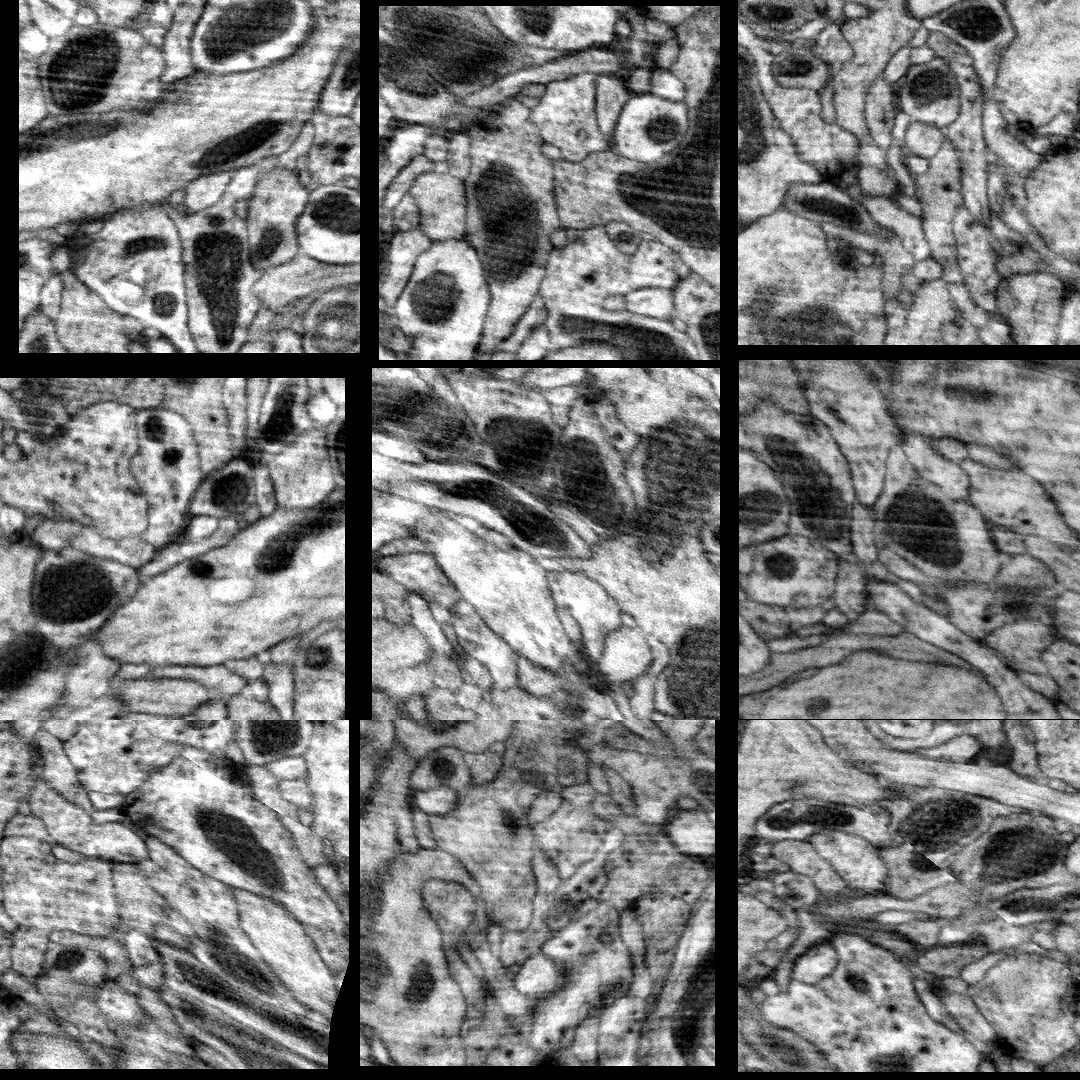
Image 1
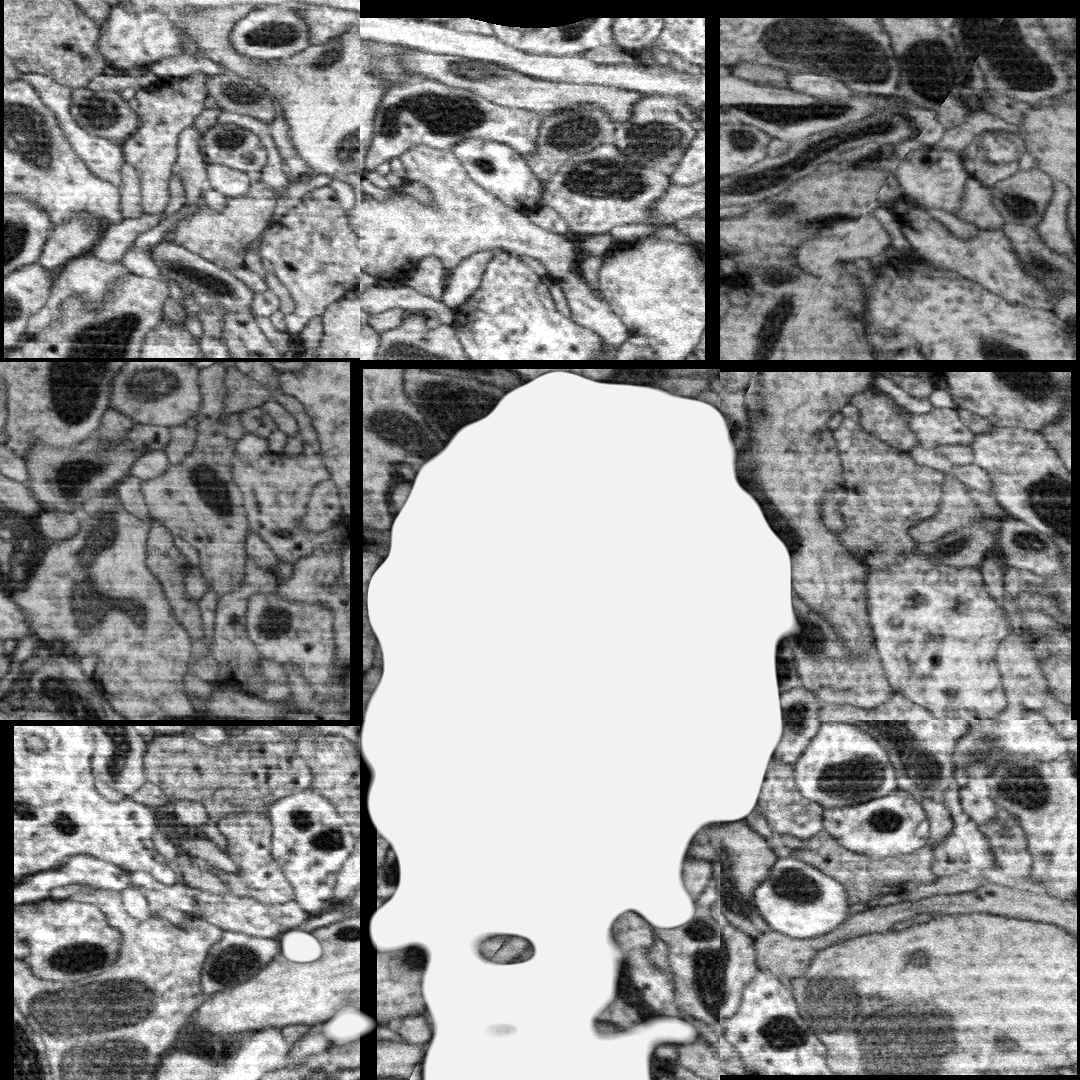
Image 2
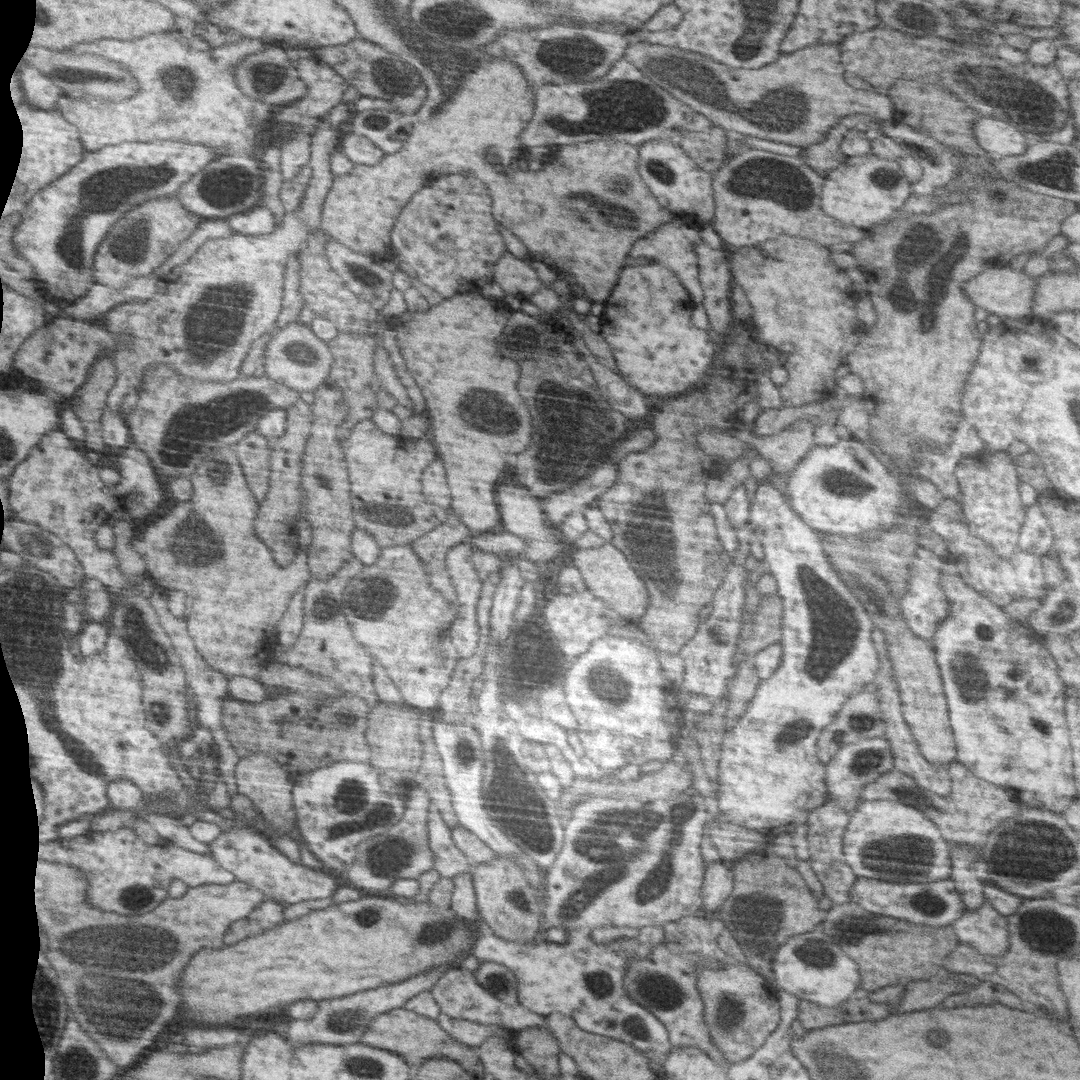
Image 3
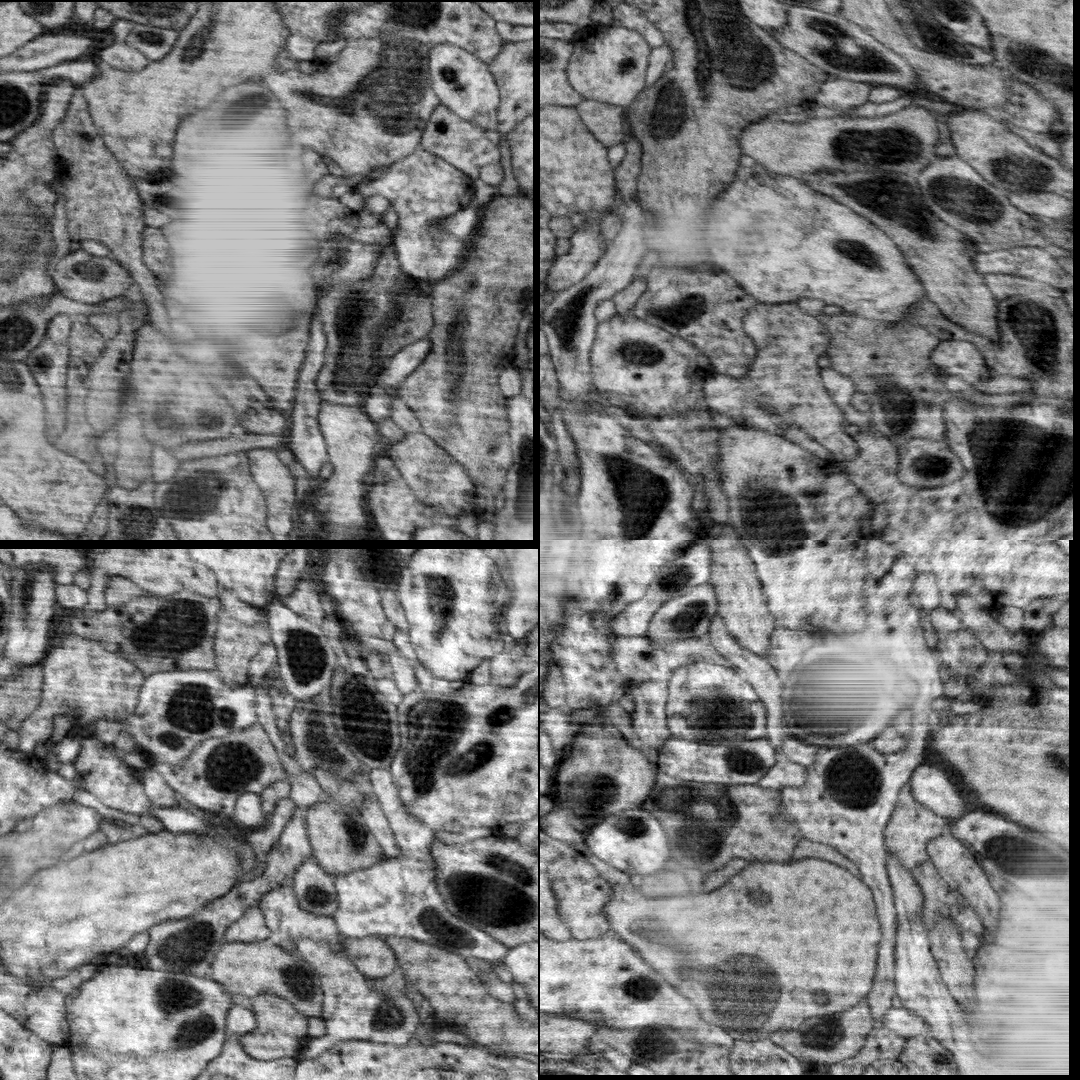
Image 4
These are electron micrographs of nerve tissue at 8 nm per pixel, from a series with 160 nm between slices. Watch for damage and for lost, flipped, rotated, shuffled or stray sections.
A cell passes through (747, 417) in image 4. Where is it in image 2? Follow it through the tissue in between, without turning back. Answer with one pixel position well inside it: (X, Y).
(880, 416)

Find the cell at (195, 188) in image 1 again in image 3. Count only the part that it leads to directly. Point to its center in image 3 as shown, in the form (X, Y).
(718, 882)

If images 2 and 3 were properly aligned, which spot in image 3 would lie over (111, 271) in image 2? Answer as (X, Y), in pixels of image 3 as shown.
(243, 234)

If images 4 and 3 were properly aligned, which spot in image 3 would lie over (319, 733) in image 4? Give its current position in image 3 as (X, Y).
(479, 825)

